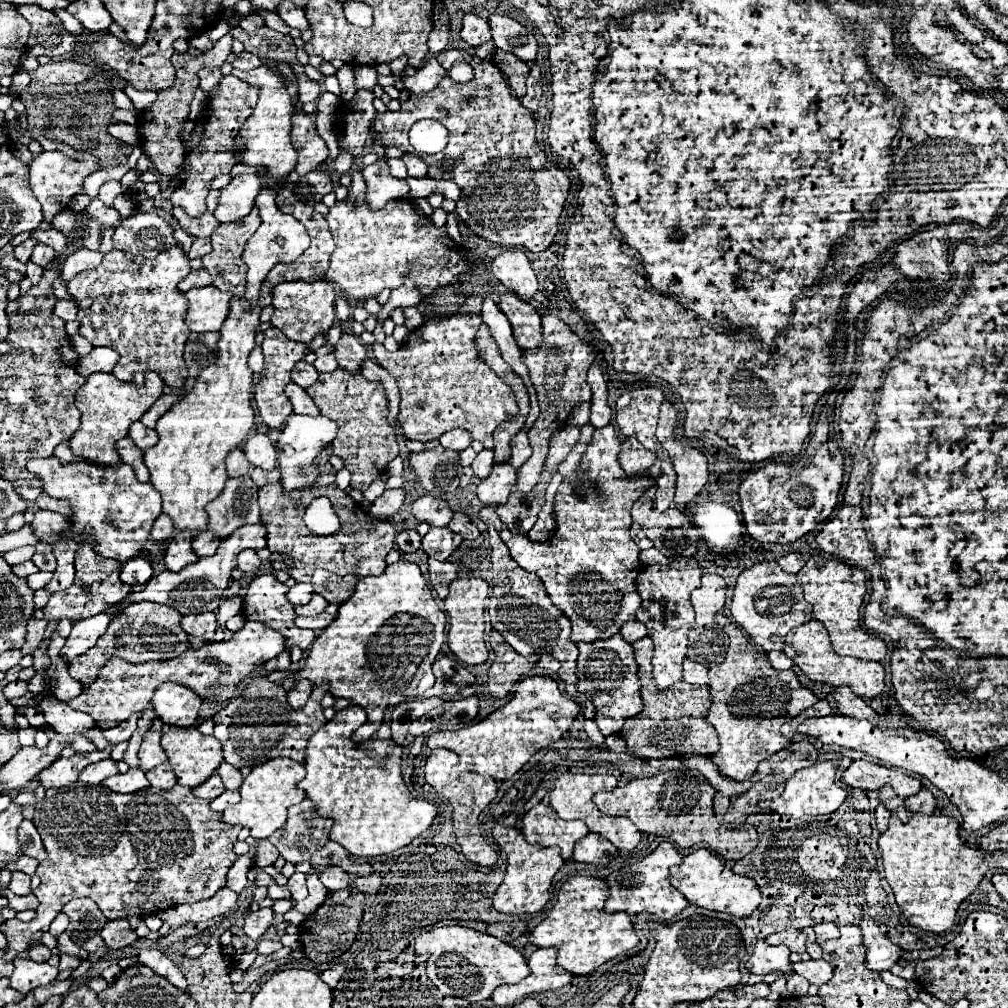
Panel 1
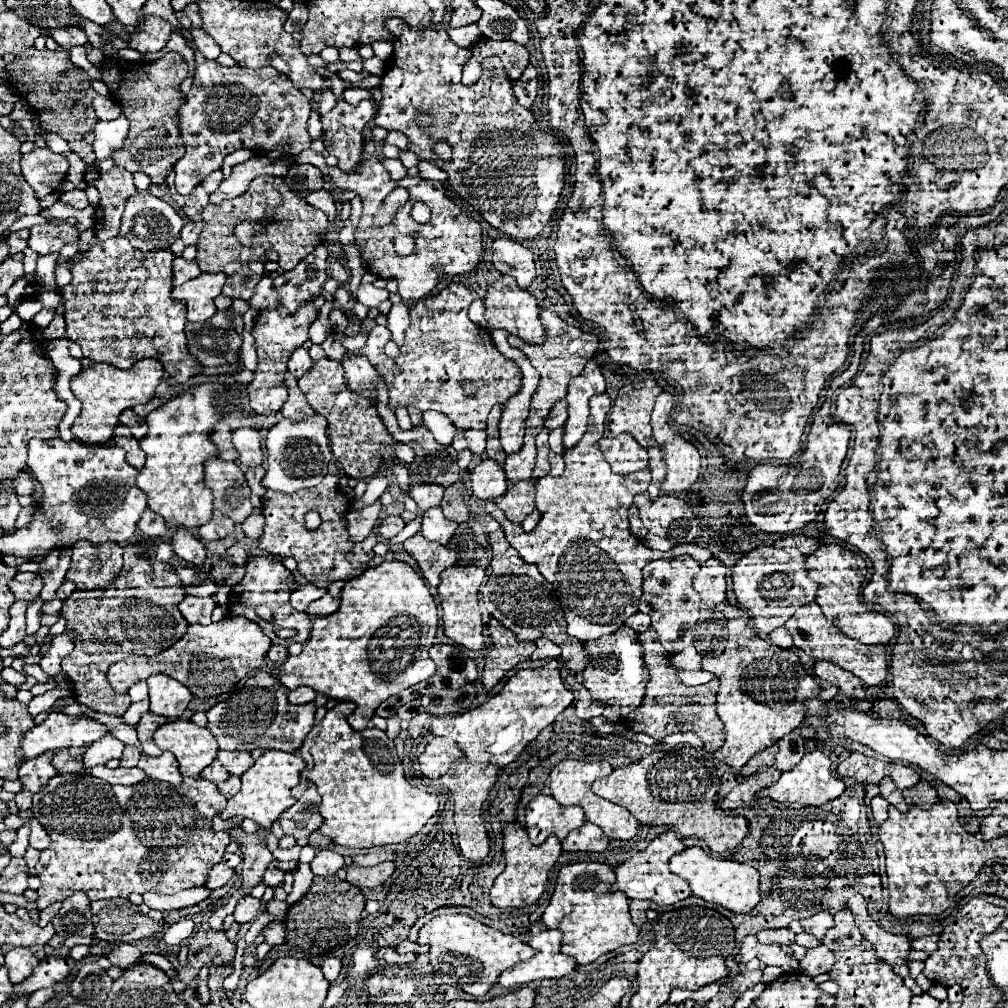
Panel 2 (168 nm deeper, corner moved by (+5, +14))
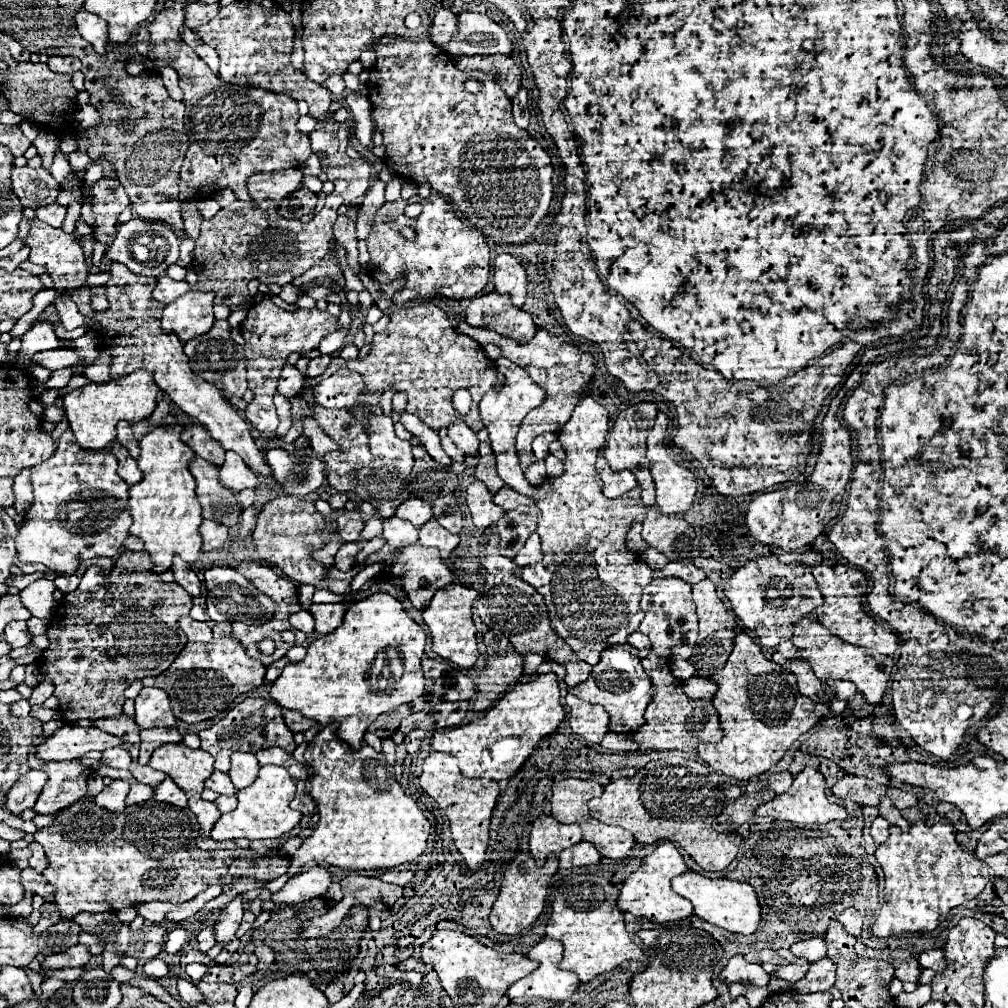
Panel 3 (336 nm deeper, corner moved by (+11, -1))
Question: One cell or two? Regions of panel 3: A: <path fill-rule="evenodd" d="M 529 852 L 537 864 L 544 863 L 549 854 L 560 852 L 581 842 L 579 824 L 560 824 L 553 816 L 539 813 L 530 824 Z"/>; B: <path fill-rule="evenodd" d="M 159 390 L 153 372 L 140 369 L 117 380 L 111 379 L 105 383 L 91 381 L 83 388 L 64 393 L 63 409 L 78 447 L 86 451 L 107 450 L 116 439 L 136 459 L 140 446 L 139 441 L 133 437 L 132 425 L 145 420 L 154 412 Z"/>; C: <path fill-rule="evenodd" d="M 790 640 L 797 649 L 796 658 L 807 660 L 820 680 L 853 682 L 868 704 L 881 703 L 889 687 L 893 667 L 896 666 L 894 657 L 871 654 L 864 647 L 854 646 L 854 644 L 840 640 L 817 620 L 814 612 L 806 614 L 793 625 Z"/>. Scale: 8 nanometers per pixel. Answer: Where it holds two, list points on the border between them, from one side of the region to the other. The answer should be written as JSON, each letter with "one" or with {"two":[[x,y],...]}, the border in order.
{"A":"one","B":{"two":[[131,425],[126,420],[121,420],[115,427],[116,438]]},"C":"one"}

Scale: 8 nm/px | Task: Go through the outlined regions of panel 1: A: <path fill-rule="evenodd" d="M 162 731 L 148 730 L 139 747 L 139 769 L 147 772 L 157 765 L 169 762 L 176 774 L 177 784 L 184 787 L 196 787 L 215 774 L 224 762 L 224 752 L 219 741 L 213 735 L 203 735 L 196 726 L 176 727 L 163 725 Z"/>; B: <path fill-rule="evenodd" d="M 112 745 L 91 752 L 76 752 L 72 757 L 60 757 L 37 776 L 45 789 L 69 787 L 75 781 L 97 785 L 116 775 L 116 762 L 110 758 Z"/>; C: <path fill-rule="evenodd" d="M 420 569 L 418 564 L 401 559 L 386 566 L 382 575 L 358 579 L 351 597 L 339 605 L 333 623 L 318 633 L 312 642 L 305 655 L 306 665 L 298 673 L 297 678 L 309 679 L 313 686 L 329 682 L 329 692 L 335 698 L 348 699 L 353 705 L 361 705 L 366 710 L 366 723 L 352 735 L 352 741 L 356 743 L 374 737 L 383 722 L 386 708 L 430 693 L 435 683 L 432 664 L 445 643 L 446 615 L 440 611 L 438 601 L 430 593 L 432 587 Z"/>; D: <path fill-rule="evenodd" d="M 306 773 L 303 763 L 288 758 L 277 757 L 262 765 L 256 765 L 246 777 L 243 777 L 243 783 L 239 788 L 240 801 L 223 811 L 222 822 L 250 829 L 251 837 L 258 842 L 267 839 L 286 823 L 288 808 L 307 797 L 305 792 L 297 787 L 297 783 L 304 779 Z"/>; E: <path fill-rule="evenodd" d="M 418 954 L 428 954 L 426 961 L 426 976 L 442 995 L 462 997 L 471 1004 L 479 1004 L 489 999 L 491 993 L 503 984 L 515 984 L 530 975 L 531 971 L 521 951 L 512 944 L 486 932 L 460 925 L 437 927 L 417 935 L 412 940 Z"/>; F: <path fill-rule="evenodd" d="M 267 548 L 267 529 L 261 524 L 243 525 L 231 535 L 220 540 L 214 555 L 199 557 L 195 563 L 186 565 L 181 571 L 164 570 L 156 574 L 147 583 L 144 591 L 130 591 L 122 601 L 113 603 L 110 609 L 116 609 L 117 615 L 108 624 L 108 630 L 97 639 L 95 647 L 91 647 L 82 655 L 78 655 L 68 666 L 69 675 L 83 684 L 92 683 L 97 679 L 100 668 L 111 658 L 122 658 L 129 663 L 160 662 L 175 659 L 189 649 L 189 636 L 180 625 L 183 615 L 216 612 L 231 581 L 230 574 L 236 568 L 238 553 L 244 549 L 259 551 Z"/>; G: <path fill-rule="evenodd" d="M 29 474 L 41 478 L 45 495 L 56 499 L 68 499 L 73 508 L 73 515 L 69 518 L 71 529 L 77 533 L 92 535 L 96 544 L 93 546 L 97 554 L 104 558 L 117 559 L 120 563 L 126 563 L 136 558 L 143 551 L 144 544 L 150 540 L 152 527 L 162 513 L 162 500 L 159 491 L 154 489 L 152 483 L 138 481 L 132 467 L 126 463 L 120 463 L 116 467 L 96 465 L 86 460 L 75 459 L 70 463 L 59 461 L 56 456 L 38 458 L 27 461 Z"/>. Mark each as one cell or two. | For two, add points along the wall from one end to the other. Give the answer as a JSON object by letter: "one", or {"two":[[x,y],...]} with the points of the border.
{"A":{"two":[[161,732],[160,745],[167,761]]},"B":{"two":[[109,758],[88,764],[78,774],[77,780]]},"C":"one","D":"one","E":"one","F":{"two":[[118,613],[127,605],[147,600],[172,606],[182,616]]},"G":"one"}

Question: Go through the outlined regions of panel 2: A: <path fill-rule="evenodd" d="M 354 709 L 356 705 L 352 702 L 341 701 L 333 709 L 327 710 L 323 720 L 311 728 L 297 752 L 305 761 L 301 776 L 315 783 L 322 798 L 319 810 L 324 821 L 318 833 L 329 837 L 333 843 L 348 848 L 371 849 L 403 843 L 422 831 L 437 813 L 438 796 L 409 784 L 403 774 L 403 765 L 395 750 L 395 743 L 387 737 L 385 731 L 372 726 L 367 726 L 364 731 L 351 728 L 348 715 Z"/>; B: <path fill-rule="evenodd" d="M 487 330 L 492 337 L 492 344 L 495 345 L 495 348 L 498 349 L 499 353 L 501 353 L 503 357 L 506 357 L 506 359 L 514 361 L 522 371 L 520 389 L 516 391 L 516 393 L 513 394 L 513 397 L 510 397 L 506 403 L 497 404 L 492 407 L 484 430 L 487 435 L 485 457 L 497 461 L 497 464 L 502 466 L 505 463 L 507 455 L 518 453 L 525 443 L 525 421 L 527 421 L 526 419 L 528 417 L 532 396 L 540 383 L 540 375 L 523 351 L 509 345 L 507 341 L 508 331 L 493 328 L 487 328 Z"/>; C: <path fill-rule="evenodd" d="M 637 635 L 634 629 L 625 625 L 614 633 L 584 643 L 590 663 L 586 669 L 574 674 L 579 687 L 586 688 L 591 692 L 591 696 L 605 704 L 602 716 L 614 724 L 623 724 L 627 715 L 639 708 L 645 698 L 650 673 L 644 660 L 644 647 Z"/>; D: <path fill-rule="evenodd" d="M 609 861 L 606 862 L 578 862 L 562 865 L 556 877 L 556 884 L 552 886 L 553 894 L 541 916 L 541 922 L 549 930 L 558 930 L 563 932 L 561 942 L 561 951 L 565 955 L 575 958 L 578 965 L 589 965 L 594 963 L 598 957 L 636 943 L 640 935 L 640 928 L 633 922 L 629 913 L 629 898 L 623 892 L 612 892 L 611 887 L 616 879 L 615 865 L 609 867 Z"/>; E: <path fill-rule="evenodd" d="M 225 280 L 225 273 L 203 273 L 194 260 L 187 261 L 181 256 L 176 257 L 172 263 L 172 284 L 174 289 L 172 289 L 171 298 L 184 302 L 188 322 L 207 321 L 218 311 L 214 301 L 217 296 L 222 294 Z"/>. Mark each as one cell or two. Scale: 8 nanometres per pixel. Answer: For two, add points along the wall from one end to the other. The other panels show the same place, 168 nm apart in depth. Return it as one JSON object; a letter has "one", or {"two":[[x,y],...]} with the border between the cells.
{"A":"one","B":{"two":[[502,404],[497,426],[499,429],[500,445],[507,454]]},"C":"one","D":"one","E":{"two":[[202,272],[188,280],[174,287]]}}

